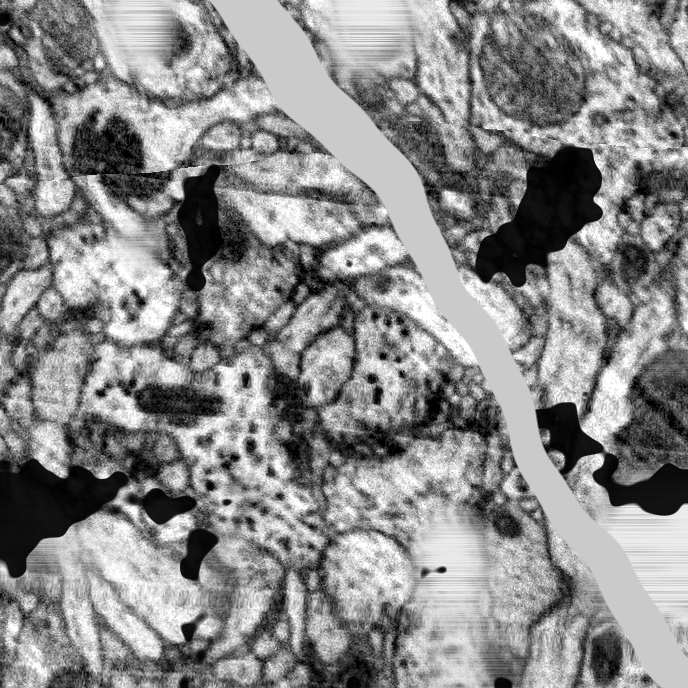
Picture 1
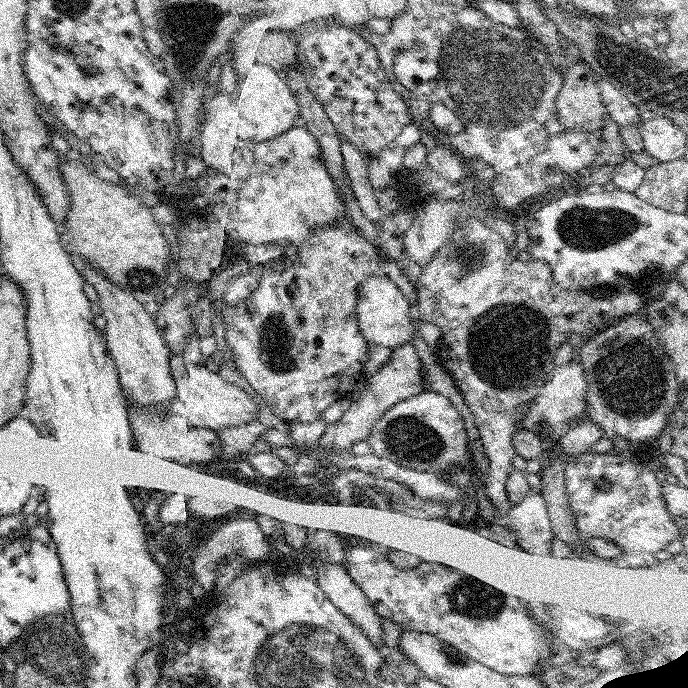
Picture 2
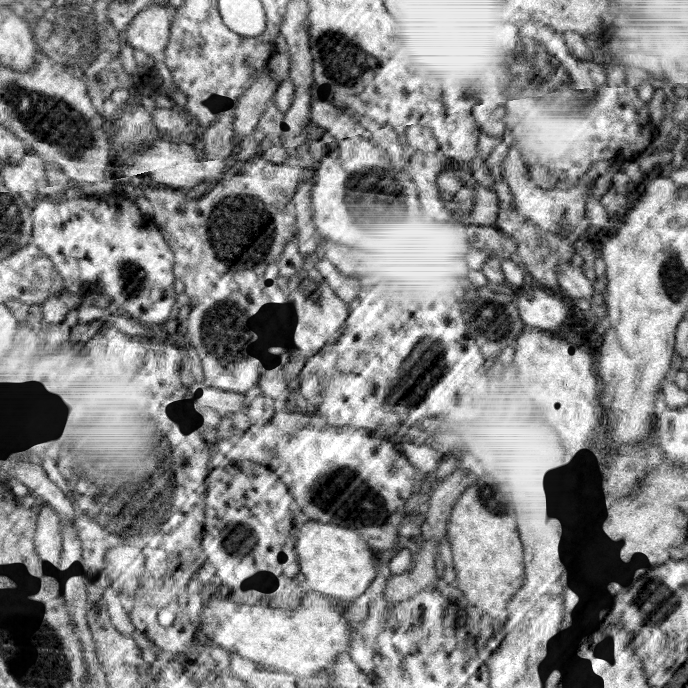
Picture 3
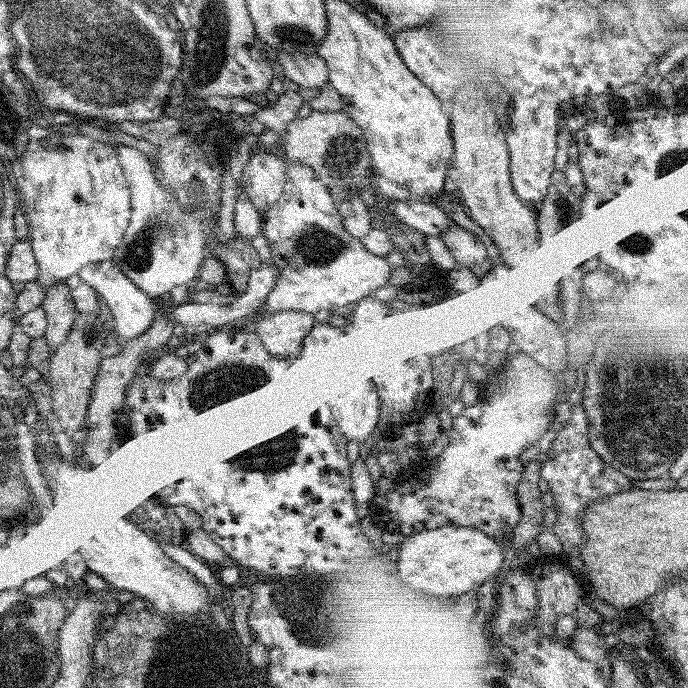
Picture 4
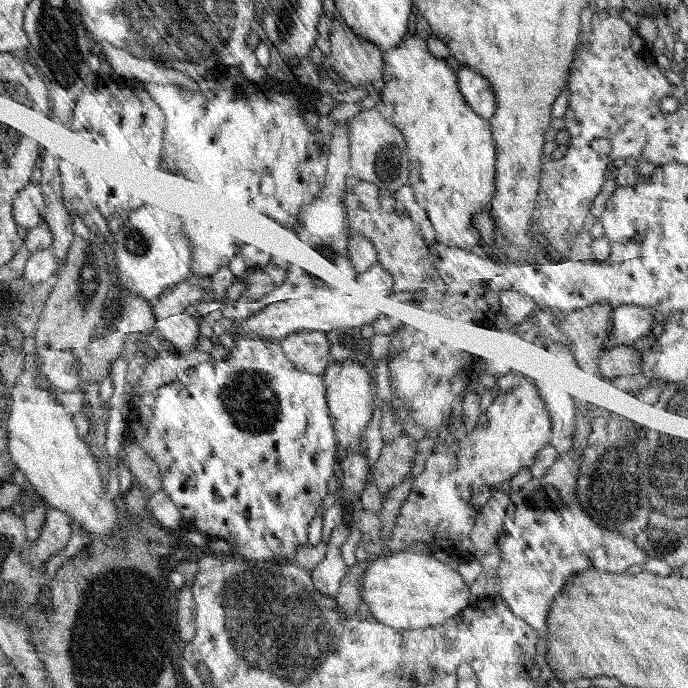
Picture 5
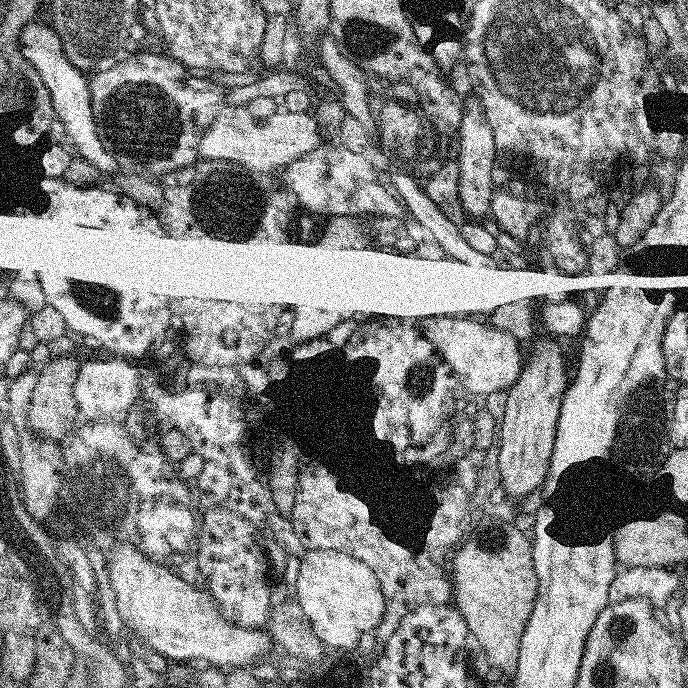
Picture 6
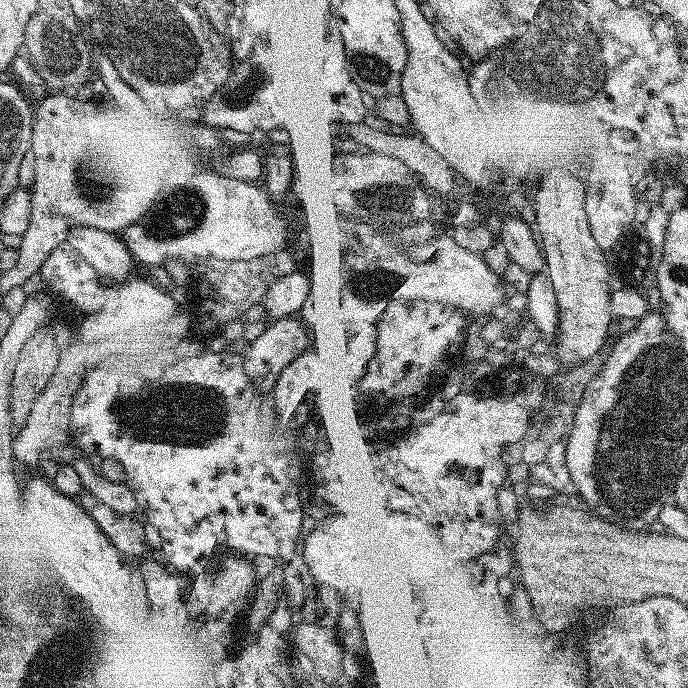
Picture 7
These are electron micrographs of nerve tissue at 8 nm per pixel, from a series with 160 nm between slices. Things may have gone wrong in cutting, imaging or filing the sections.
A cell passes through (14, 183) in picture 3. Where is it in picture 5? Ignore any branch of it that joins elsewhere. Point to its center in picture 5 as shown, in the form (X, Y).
(31, 210)

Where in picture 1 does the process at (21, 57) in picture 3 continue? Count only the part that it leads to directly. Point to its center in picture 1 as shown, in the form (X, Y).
(43, 129)

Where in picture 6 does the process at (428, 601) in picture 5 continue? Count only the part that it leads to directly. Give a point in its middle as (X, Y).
(339, 594)

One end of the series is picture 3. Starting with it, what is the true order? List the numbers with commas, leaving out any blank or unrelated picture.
3, 2, 6, 1, 7, 4, 5

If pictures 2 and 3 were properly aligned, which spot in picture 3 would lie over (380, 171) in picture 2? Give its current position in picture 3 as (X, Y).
(259, 448)

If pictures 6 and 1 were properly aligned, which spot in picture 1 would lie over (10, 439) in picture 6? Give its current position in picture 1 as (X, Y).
(3, 434)

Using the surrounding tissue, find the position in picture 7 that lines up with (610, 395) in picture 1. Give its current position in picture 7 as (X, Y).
(607, 384)

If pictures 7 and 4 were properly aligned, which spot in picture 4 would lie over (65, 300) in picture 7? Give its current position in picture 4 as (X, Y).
(85, 325)

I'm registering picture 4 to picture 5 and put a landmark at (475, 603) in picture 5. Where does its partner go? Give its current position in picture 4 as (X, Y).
(531, 554)

